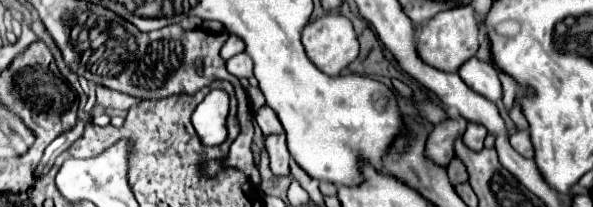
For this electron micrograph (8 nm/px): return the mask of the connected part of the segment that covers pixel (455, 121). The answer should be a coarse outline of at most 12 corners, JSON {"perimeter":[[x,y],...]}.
{"perimeter":[[460,114],[436,124],[426,154],[448,166],[468,120]]}

